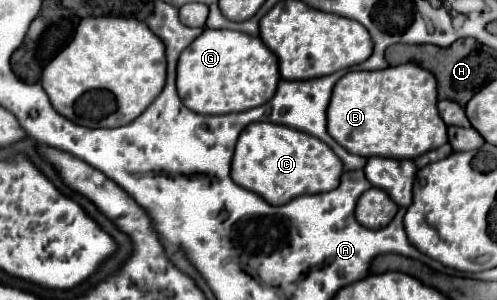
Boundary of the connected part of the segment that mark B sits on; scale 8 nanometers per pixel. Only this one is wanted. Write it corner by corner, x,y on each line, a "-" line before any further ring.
417,64
385,70
347,72
333,88
327,130
347,152
369,158
417,158
447,142
447,126
437,110
435,76

